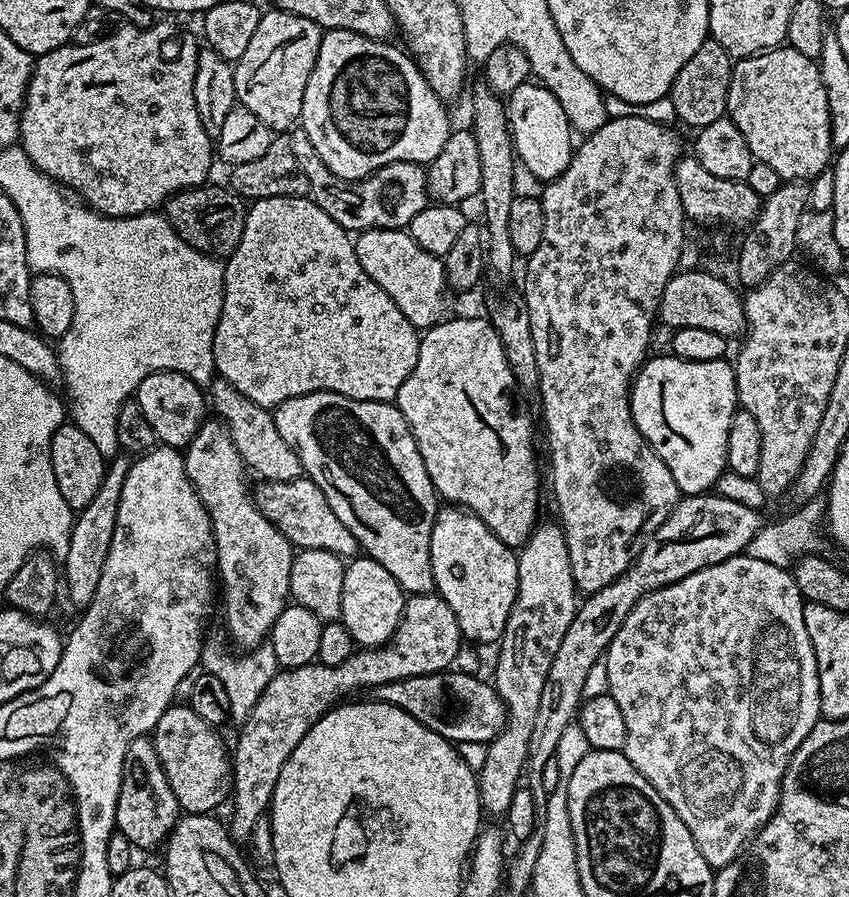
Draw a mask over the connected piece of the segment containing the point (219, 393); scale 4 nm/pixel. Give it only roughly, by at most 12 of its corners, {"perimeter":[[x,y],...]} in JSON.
{"perimeter":[[230,382],[206,396],[245,469],[301,479],[302,462],[269,409]]}

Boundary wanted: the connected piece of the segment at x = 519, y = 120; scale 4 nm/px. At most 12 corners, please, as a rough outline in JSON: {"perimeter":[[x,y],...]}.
{"perimeter":[[539,82],[506,98],[516,159],[540,182],[570,166],[574,129]]}

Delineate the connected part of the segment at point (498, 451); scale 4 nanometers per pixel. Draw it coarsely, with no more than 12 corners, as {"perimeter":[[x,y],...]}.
{"perimeter":[[491,320],[421,335],[394,401],[437,497],[505,548],[539,514],[532,416]]}

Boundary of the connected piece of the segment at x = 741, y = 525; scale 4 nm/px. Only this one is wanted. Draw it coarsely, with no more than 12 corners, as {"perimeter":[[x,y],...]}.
{"perimeter":[[684,496],[708,542],[643,545],[577,607],[550,662],[530,733],[526,787],[561,751],[614,634],[641,596],[747,549],[757,509]]}

